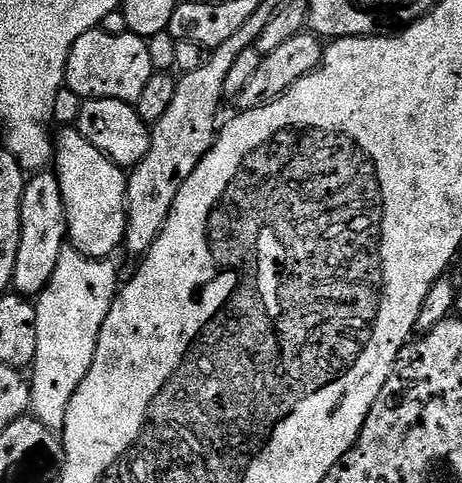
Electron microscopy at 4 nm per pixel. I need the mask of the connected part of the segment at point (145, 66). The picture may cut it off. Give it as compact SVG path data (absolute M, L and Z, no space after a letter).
M102 28L85 32L85 36L78 38L69 52L65 86L82 100L104 98L105 100L121 100L133 104L141 96L145 84L149 84L152 74L157 70L157 63L150 59L147 45L148 39L139 38L130 32L121 36L109 36L109 32L105 32Z

